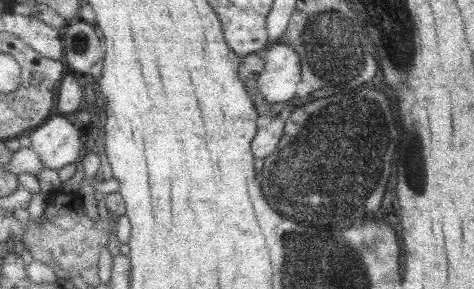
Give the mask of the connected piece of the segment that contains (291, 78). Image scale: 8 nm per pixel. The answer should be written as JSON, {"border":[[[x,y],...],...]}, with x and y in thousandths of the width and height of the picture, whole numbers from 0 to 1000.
{"border":[[[576,145],[557,170],[557,239],[544,256],[540,294],[568,360],[591,353],[610,367],[629,325],[629,287],[635,284],[635,266],[629,187],[610,156]]]}

